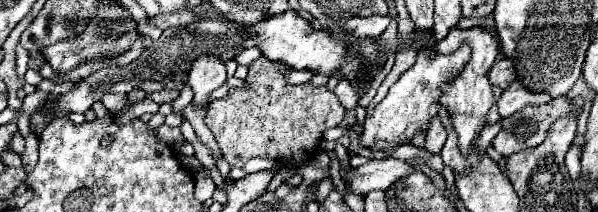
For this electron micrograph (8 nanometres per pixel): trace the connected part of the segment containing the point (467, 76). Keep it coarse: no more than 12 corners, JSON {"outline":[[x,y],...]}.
{"outline":[[459,28],[437,42],[441,54],[473,48],[457,78],[443,84],[459,148],[469,152],[495,104],[487,72],[499,44],[489,30]]}

